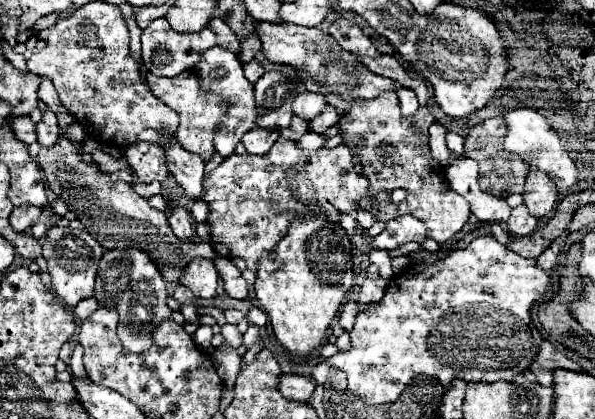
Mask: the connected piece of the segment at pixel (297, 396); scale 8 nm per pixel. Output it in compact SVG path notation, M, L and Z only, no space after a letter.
M283 374L283 382L279 382L279 390L285 398L297 400L297 402L309 402L315 390L315 380L309 376Z

